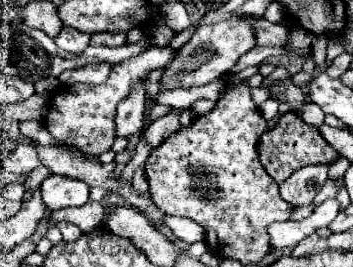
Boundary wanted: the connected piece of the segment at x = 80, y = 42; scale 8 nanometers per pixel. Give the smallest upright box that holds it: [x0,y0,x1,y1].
[54,27,90,55]

